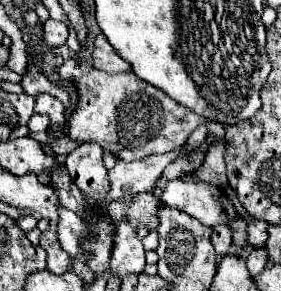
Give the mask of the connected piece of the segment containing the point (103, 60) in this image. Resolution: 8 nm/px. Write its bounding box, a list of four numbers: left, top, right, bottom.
[92,33,132,73]

